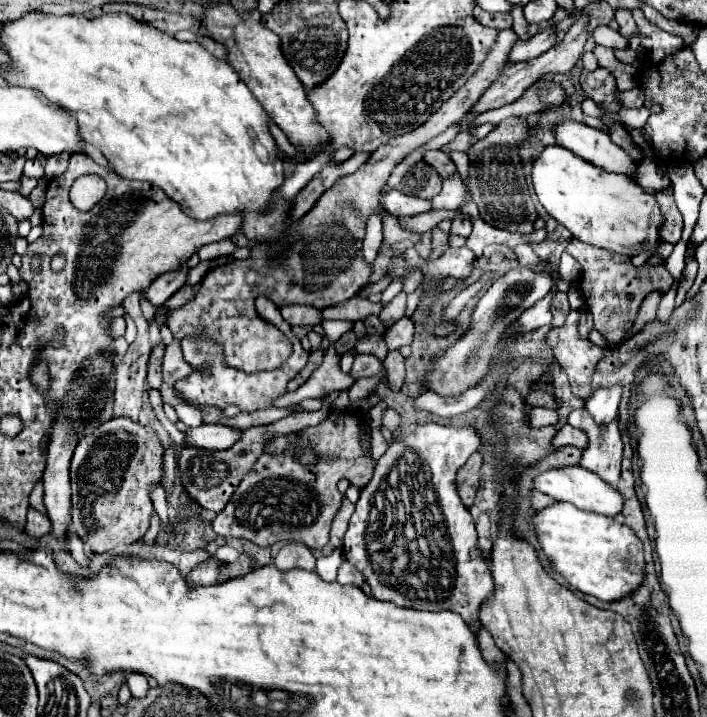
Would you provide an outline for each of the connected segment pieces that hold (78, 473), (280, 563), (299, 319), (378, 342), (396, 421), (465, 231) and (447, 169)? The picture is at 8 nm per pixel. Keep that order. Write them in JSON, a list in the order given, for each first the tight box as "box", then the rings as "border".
[{"box":[70,417,164,553],"border":[[[114,417],[104,425],[96,427],[94,433],[80,439],[70,467],[72,479],[72,525],[74,531],[90,551],[106,553],[112,551],[120,543],[134,543],[144,537],[150,525],[152,515],[152,499],[148,495],[152,483],[160,483],[162,471],[162,455],[164,447],[160,439],[150,427],[142,427],[140,423],[132,423],[128,417]]]},{"box":[274,543,314,571],"border":[[[286,543],[278,557],[274,559],[274,565],[282,571],[290,571],[290,569],[314,569],[314,557],[310,553],[310,549],[306,549],[302,543]]]},{"box":[280,305,322,325],"border":[[[284,305],[280,311],[290,325],[318,325],[322,321],[320,309],[308,305]]]},{"box":[356,335,388,359],"border":[[[366,335],[366,337],[358,339],[356,351],[358,353],[370,353],[378,359],[384,359],[388,355],[388,347],[386,347],[386,341],[382,339],[382,335]]]},{"box":[382,407,402,427],"border":[[[388,407],[388,409],[384,411],[382,423],[384,423],[386,427],[402,427],[402,415],[400,415],[398,411],[394,411],[394,409]]]},{"box":[451,219,472,237],"border":[[[453,219],[451,225],[451,234],[468,237],[472,232],[471,222],[468,220]]]},{"box":[424,151,456,177],"border":[[[426,151],[424,161],[426,161],[430,167],[436,167],[436,171],[438,171],[442,177],[452,175],[454,169],[456,169],[454,163],[452,163],[452,159],[450,159],[446,153],[442,153],[442,151]]]}]

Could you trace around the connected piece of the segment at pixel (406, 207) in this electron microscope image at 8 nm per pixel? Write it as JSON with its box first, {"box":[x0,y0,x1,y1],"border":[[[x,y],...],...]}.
{"box":[382,189,430,217],"border":[[[390,189],[384,193],[382,197],[382,207],[394,215],[394,217],[402,217],[402,215],[418,215],[424,211],[430,211],[430,201],[424,199],[416,199],[416,197],[408,197],[404,193],[400,193],[398,189]]]}

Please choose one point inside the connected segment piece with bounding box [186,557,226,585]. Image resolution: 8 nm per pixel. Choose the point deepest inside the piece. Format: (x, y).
(207, 574)

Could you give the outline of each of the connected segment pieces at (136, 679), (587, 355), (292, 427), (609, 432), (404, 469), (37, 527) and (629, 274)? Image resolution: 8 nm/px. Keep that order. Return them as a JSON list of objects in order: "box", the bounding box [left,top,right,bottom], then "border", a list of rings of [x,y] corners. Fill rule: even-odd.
[{"box":[126,675,148,699],"border":[[[134,675],[134,677],[126,677],[126,683],[128,683],[128,687],[130,687],[130,693],[132,693],[132,697],[136,697],[136,699],[142,699],[142,697],[146,697],[146,693],[148,693],[148,679],[144,679],[144,675]]]},{"box":[546,310,604,399],"border":[[[570,310],[562,327],[550,329],[550,333],[546,335],[546,343],[552,349],[552,355],[558,365],[568,375],[572,393],[582,399],[588,399],[592,395],[590,379],[594,373],[594,365],[604,357],[604,349],[580,337],[580,315],[580,310]]]},{"box":[178,410,328,513],"border":[[[318,410],[314,412],[302,412],[298,415],[286,417],[267,426],[251,427],[242,432],[241,440],[237,441],[233,447],[224,451],[200,451],[200,449],[182,449],[178,457],[178,469],[180,469],[180,479],[186,489],[186,493],[198,501],[202,509],[210,509],[220,513],[240,481],[252,471],[252,465],[256,459],[262,455],[262,450],[266,441],[276,435],[287,435],[288,433],[303,430],[309,426],[320,424],[328,416],[328,411]]]},{"box":[568,409,622,487],"border":[[[574,409],[568,415],[568,423],[572,427],[580,427],[588,435],[588,445],[582,449],[580,465],[602,477],[608,485],[616,487],[620,479],[620,461],[622,461],[622,439],[618,429],[618,419],[614,419],[608,427],[596,427],[588,413],[582,409]]]},{"box":[344,423,492,633],"border":[[[426,423],[412,435],[390,443],[386,453],[378,459],[370,483],[360,491],[344,535],[344,557],[364,573],[372,597],[418,611],[460,613],[474,633],[480,621],[480,605],[492,597],[492,575],[488,563],[476,549],[476,525],[456,493],[454,479],[456,471],[478,449],[480,435],[472,427],[442,427],[438,423]],[[404,527],[408,527],[406,535],[402,531]]]},{"box":[26,507,52,537],"border":[[[34,507],[28,509],[28,521],[26,521],[26,529],[32,537],[42,537],[52,529],[52,523],[48,521],[48,515],[36,511]]]},{"box":[566,239,672,351],"border":[[[570,239],[566,243],[566,251],[582,265],[582,279],[580,289],[584,301],[594,317],[594,329],[606,335],[608,351],[616,351],[618,343],[624,339],[626,331],[632,327],[636,313],[644,301],[644,297],[652,291],[668,291],[672,285],[672,277],[664,265],[650,265],[644,263],[642,267],[634,267],[628,255],[612,253],[608,249],[596,249],[582,241]]]}]

